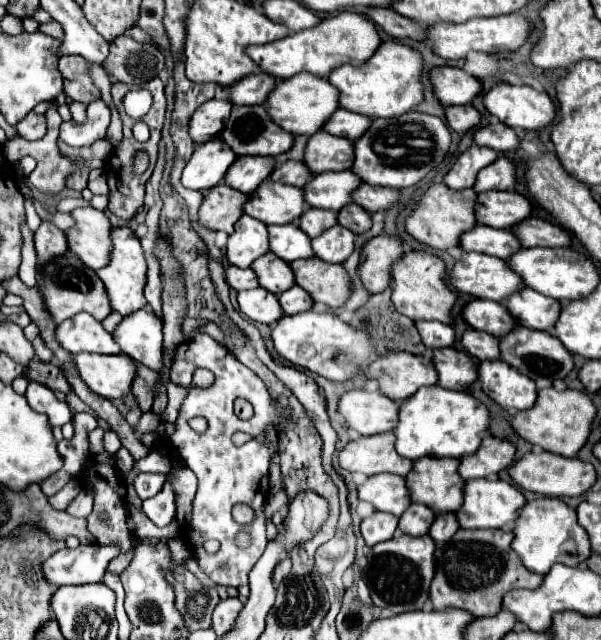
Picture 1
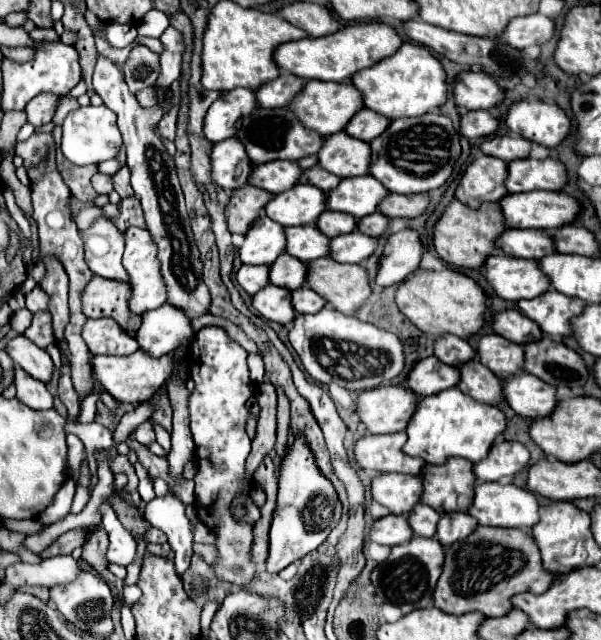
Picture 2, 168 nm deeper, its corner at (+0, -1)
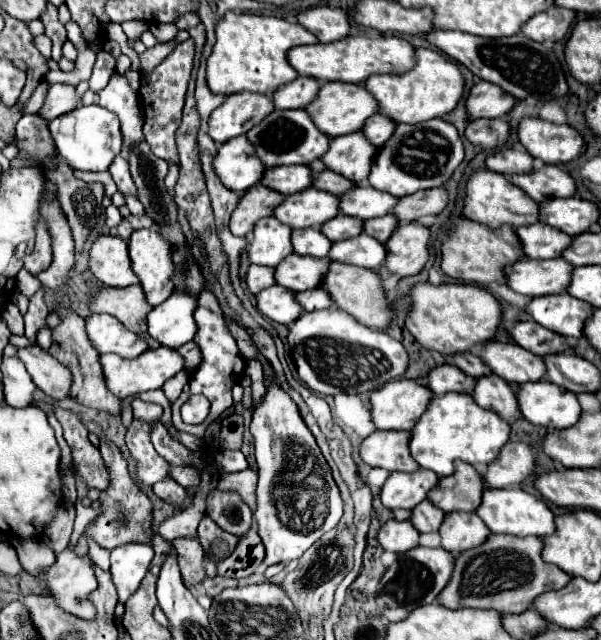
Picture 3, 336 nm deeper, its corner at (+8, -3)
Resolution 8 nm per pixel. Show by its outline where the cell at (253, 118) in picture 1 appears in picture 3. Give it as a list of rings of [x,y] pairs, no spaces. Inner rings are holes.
[[[277,110],[253,130],[249,130],[247,138],[253,142],[257,156],[267,168],[283,164],[311,164],[315,158],[321,158],[329,150],[331,140],[313,124],[311,116],[307,116],[305,110]]]

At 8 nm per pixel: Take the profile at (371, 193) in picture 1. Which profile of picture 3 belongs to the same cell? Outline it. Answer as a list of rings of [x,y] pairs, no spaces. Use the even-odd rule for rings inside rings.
[[[441,186],[425,192],[415,192],[413,196],[403,196],[393,208],[393,214],[401,222],[413,222],[427,214],[439,214],[445,206],[447,206],[447,188]]]

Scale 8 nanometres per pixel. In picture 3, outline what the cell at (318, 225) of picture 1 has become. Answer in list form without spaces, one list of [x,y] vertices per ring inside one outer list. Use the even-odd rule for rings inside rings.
[[[339,214],[333,220],[325,222],[321,226],[321,232],[331,240],[331,242],[339,242],[339,240],[347,240],[353,236],[359,236],[363,232],[363,220],[357,220],[353,216],[345,216]]]

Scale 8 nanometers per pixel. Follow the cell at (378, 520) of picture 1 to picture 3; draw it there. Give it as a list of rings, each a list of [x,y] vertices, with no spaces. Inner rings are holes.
[[[389,520],[387,524],[381,526],[379,530],[379,544],[385,550],[391,552],[407,552],[409,548],[417,548],[419,546],[419,532],[417,528],[413,528],[407,522],[399,522],[399,520]]]

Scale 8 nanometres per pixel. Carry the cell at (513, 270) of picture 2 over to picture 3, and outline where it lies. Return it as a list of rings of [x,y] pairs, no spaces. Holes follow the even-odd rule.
[[[523,258],[513,266],[505,268],[507,286],[525,296],[545,296],[567,292],[573,276],[573,266],[561,258],[553,260],[531,260]]]

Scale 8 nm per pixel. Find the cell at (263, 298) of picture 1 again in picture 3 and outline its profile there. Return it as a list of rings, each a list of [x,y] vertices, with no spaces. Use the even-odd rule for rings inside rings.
[[[275,284],[257,294],[257,308],[269,320],[289,326],[301,316],[301,306],[297,304],[297,300],[293,300],[293,296],[295,296],[293,290]]]

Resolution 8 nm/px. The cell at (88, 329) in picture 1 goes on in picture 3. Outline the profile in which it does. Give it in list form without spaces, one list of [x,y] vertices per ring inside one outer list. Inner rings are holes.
[[[93,314],[87,318],[87,334],[99,354],[115,352],[123,358],[137,358],[149,348],[145,340],[129,332],[117,318],[109,314]]]

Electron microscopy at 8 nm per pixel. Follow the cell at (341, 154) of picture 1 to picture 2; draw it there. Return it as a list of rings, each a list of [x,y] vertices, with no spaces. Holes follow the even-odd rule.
[[[345,132],[325,136],[325,142],[319,150],[319,166],[339,178],[369,174],[369,158],[369,144],[351,138]]]

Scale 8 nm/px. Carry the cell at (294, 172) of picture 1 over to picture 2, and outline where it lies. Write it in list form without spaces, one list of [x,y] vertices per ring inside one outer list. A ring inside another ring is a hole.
[[[313,166],[313,168],[309,168],[309,170],[303,170],[303,174],[301,174],[301,178],[299,178],[301,184],[307,184],[307,182],[309,182],[309,184],[321,188],[321,190],[331,190],[331,188],[335,188],[335,186],[339,184],[339,180],[341,180],[341,178],[329,174],[329,172],[323,170],[321,166]]]

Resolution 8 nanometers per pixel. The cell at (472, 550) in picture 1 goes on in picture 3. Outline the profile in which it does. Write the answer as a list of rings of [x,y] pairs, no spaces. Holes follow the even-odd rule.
[[[491,534],[485,544],[457,556],[453,578],[441,592],[439,602],[447,608],[493,608],[503,614],[519,614],[529,610],[541,592],[561,590],[571,580],[567,572],[561,572],[561,568],[543,562],[541,550],[543,540],[537,536],[519,538]]]

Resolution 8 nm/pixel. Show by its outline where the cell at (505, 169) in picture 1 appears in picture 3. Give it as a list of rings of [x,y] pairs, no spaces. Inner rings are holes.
[[[547,164],[543,170],[535,170],[531,174],[509,176],[509,182],[525,190],[539,204],[549,198],[569,198],[577,190],[571,174],[555,164]]]

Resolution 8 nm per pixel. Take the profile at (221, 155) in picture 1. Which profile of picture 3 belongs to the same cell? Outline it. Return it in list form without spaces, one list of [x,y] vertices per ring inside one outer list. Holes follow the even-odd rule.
[[[237,136],[229,142],[225,142],[217,156],[215,156],[215,172],[221,178],[221,182],[233,190],[233,192],[247,192],[253,184],[261,182],[261,176],[265,174],[265,164],[253,156],[253,146],[245,136]]]

